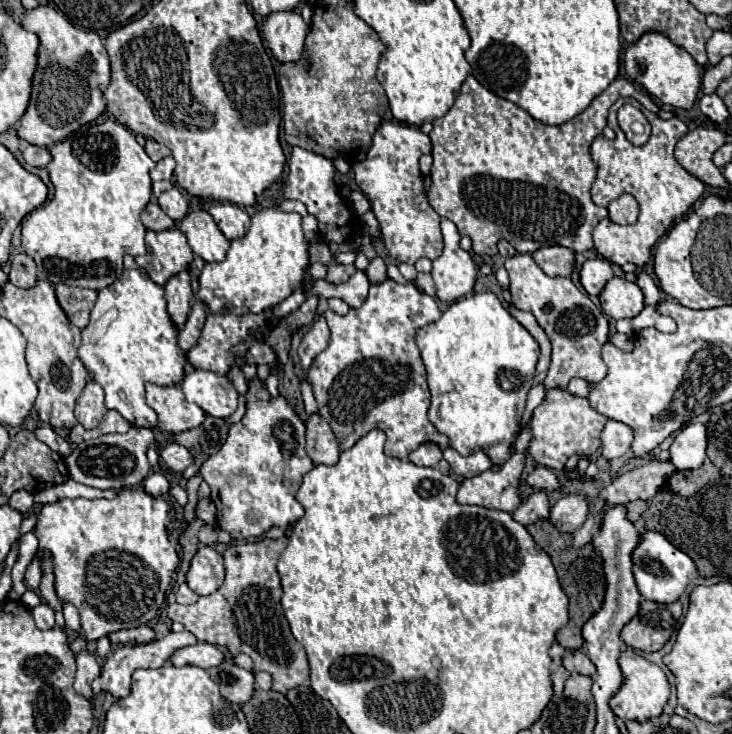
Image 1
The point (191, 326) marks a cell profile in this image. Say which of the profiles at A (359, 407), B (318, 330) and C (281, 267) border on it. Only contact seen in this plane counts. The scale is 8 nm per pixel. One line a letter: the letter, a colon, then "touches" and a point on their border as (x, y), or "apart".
A: apart
B: apart
C: touches (203, 303)

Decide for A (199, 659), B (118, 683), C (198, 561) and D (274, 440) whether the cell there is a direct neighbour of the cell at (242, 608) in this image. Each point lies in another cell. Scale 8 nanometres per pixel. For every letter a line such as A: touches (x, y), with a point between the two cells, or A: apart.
A: touches (207, 642)
B: touches (191, 633)
C: touches (224, 576)
D: touches (249, 539)

